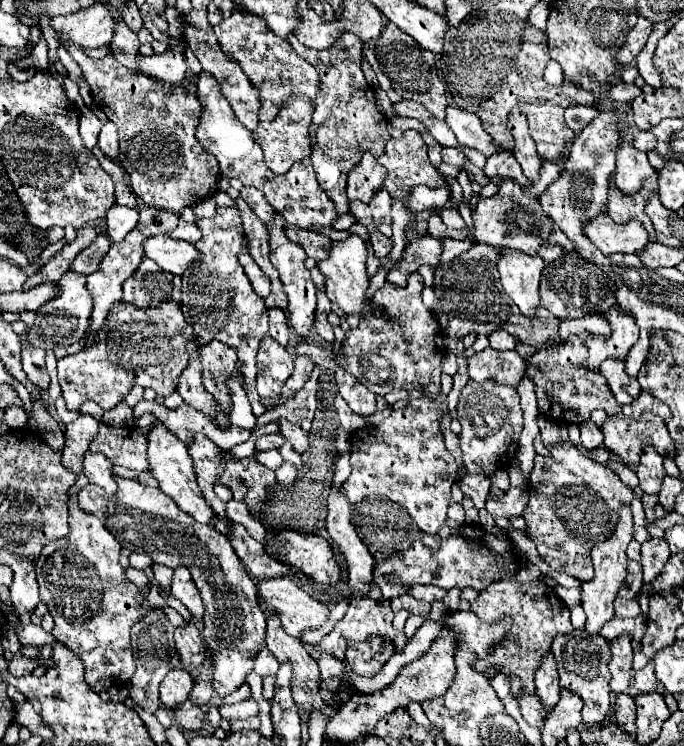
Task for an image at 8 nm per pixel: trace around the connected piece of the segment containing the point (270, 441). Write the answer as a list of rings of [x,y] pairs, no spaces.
[[[277,432],[277,434],[267,434],[267,436],[261,436],[255,444],[255,448],[259,450],[269,450],[269,448],[281,448],[285,444],[285,438]]]

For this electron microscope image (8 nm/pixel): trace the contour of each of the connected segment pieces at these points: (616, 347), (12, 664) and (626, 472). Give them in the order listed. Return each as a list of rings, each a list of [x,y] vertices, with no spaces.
[[[615,304],[609,312],[605,312],[605,316],[609,318],[611,328],[613,328],[609,340],[605,340],[605,342],[601,342],[601,340],[585,342],[585,346],[589,348],[587,364],[589,364],[591,370],[597,370],[597,366],[607,358],[625,360],[629,350],[633,348],[633,344],[639,338],[639,328],[635,326],[633,318],[619,308],[619,304]]]
[[[17,652],[17,654],[13,654],[13,658],[9,660],[9,672],[11,672],[13,676],[27,676],[27,674],[33,672],[33,668],[35,668],[37,664],[41,664],[39,658],[27,658],[27,656],[23,656],[23,654]]]
[[[607,462],[605,466],[607,466],[607,468],[611,466],[613,472],[615,472],[627,486],[631,486],[631,488],[637,486],[637,476],[635,476],[635,472],[631,472],[627,466],[623,466],[623,464],[615,464],[615,462]]]

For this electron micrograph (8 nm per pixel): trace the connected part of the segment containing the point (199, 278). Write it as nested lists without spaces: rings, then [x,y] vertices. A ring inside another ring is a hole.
[[[221,208],[219,218],[213,220],[199,220],[197,226],[203,232],[201,240],[195,242],[195,248],[203,254],[205,268],[193,266],[183,274],[183,298],[181,298],[181,310],[187,316],[187,324],[195,330],[195,334],[201,338],[201,342],[219,340],[233,348],[237,348],[239,356],[239,370],[245,376],[245,390],[247,398],[253,406],[253,414],[261,416],[267,412],[267,408],[261,404],[261,398],[255,390],[255,354],[259,348],[259,340],[267,334],[267,308],[261,296],[255,296],[255,290],[251,288],[251,282],[247,280],[247,274],[243,272],[243,266],[239,264],[237,256],[247,252],[245,248],[245,232],[243,226],[239,226],[239,210],[235,208]]]

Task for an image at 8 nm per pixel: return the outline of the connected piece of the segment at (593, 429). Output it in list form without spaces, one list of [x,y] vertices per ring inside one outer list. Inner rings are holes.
[[[593,422],[581,424],[581,444],[585,448],[599,448],[603,444],[603,430]]]

